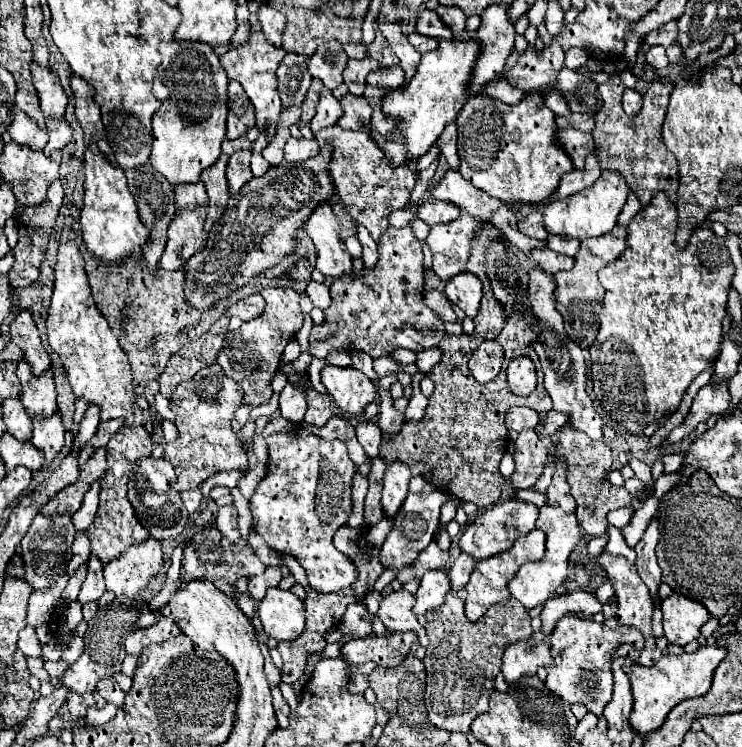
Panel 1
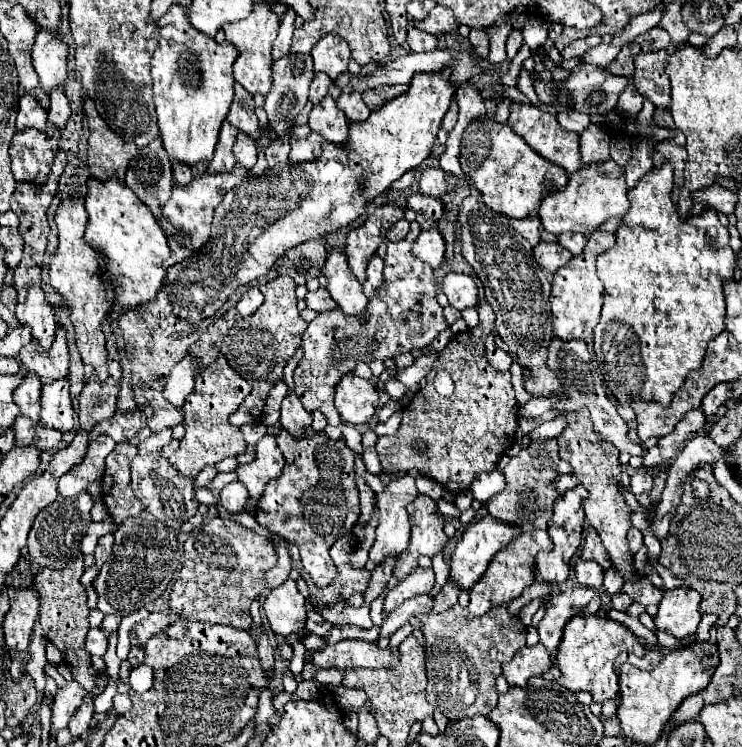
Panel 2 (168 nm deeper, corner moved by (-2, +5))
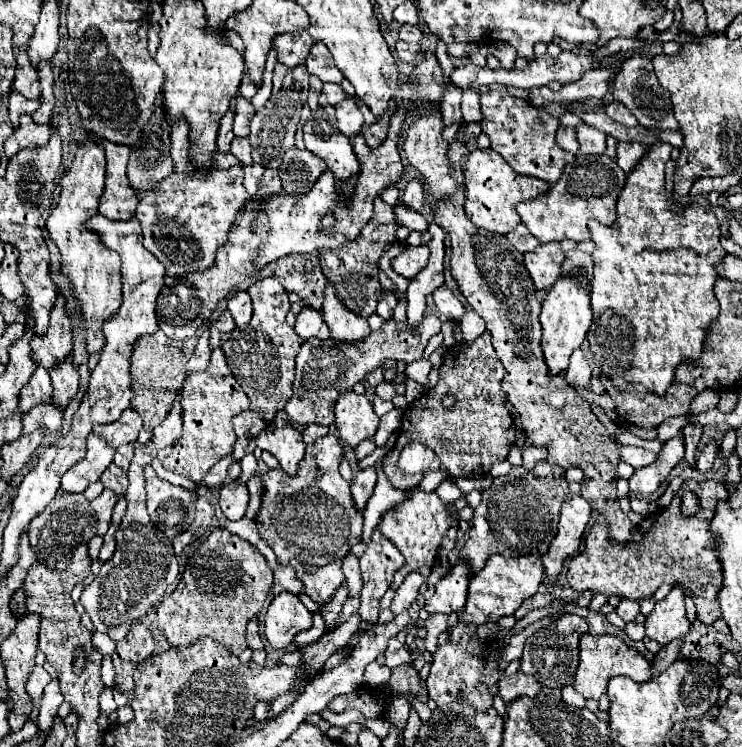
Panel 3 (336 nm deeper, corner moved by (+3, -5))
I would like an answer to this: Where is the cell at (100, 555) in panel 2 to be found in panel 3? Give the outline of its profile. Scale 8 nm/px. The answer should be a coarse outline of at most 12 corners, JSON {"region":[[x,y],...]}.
{"region":[[115,527],[103,535],[99,561],[105,563],[115,551]]}

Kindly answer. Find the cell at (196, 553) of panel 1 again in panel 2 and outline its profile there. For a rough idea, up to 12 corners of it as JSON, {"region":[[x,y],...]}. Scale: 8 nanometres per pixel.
{"region":[[216,517],[190,533],[170,593],[182,619],[246,631],[270,539]]}

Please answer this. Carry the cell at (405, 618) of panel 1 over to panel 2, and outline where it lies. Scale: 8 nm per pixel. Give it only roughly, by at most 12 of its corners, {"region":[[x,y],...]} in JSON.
{"region":[[414,569],[388,591],[384,609],[390,613],[406,599],[428,593],[432,569]]}

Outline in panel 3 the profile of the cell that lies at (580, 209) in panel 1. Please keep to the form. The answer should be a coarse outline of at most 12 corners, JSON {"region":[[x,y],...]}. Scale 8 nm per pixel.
{"region":[[577,155],[517,213],[541,243],[591,239],[615,223],[625,171]]}

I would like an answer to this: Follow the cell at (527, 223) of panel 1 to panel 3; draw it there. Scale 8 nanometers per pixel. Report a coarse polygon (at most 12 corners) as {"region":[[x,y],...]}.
{"region":[[521,223],[507,239],[521,253],[535,251],[539,245]]}

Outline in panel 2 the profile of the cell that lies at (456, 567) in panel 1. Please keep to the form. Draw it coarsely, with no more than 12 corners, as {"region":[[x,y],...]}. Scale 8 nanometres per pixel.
{"region":[[446,583],[434,599],[434,613],[450,609],[460,591]]}

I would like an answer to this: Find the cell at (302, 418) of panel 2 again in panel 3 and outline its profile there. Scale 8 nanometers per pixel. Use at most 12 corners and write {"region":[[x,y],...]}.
{"region":[[293,425],[266,428],[255,438],[273,453],[287,475],[305,455],[301,431]]}

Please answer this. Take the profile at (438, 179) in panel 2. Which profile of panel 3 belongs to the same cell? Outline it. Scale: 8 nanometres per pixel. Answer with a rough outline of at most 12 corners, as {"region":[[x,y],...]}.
{"region":[[411,179],[403,203],[415,211],[425,207],[425,185]]}

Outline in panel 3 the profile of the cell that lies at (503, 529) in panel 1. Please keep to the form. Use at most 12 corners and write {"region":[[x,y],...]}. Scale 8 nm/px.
{"region":[[461,557],[425,601],[429,613],[461,611],[471,565]]}

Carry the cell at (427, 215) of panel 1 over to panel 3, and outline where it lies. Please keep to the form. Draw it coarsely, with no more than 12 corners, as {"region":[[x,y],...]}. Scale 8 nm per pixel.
{"region":[[395,207],[399,225],[411,231],[427,231],[421,213],[405,207]]}

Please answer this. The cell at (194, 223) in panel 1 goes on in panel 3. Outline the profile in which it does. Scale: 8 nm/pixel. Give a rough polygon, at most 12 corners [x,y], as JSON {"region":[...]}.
{"region":[[243,167],[137,193],[167,275],[213,265],[249,195]]}

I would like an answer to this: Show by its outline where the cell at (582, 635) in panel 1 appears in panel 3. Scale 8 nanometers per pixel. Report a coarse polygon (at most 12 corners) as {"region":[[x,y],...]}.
{"region":[[615,635],[579,639],[575,691],[599,701],[607,681],[651,679],[649,661]]}

